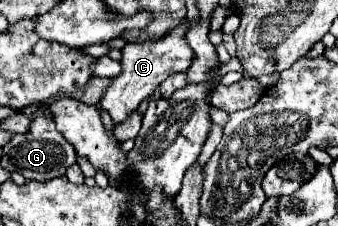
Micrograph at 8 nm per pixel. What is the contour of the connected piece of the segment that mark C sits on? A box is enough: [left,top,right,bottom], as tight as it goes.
[98,24,190,124]

